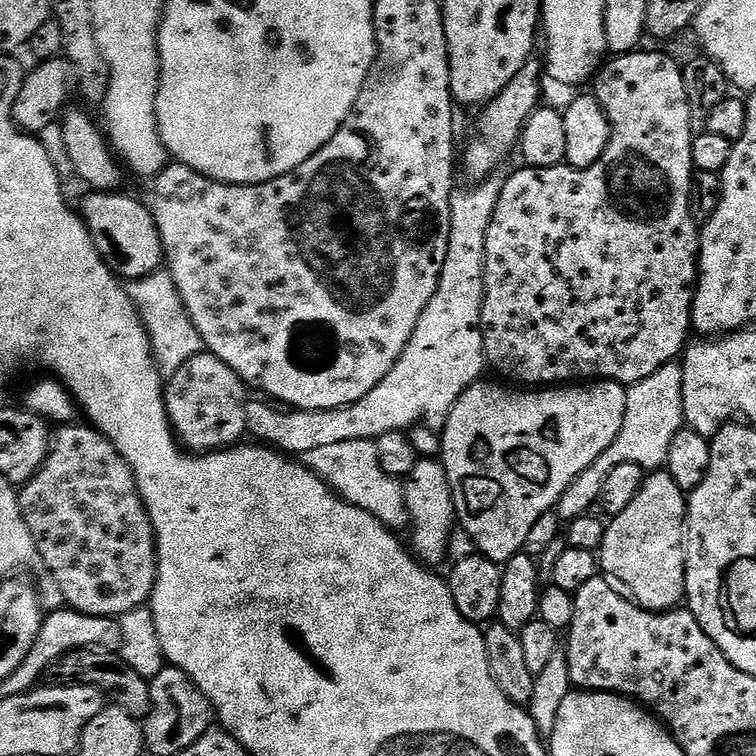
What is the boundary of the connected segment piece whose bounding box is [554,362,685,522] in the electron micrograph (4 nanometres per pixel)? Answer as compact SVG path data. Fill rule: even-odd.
M673 362L654 370L650 378L642 378L642 382L628 388L626 398L626 414L622 418L622 430L618 430L618 438L598 454L598 458L570 486L566 486L566 494L555 506L555 513L561 521L567 522L579 516L589 515L597 507L602 494L602 482L618 466L626 462L634 462L646 470L660 470L667 465L670 454L670 442L674 442L674 434L685 427L684 407L682 406L682 374L683 367Z

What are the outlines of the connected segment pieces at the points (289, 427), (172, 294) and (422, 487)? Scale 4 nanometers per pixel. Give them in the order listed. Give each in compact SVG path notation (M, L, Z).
M492 174L487 179L473 183L473 188L457 187L452 193L450 202L450 246L446 250L446 262L442 266L442 274L438 282L438 290L434 290L434 298L430 298L430 306L422 310L422 318L418 318L418 326L414 326L414 334L394 370L366 398L354 402L345 408L334 410L281 410L271 403L252 402L246 406L247 435L253 441L264 446L271 446L285 454L303 454L310 450L318 450L318 446L331 446L347 440L375 440L382 434L402 432L417 426L443 429L444 423L458 398L464 391L477 383L486 372L484 358L484 339L480 329L482 306L484 305L484 258L486 256L486 230L490 230L490 218L494 218L494 206L498 206L498 198L504 189L505 177Z
M167 270L155 272L144 279L133 281L128 289L129 296L143 318L144 328L151 338L152 352L163 373L177 372L190 358L205 349L204 341L198 334L193 320L189 318L181 295L178 294L177 284L171 272Z
M436 458L417 459L414 470L410 470L410 474L403 481L403 486L408 507L410 533L412 532L412 544L410 540L412 555L425 566L445 563L448 560L448 539L452 536L458 521L452 483L443 463Z

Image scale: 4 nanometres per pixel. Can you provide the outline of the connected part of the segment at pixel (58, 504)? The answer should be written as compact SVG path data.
M76 422L71 426L60 426L55 429L50 440L48 457L44 459L44 465L34 473L27 484L19 489L20 509L22 510L22 518L26 518L26 526L30 526L30 534L34 534L39 563L41 565L44 563L44 568L48 571L47 575L56 583L60 593L64 595L64 604L74 612L90 614L91 616L119 618L130 610L145 607L151 601L152 591L156 585L156 531L150 522L144 499L140 496L136 479L126 462L126 458L122 458L122 454L118 454L118 450L112 442L105 438L100 431L81 424Z

